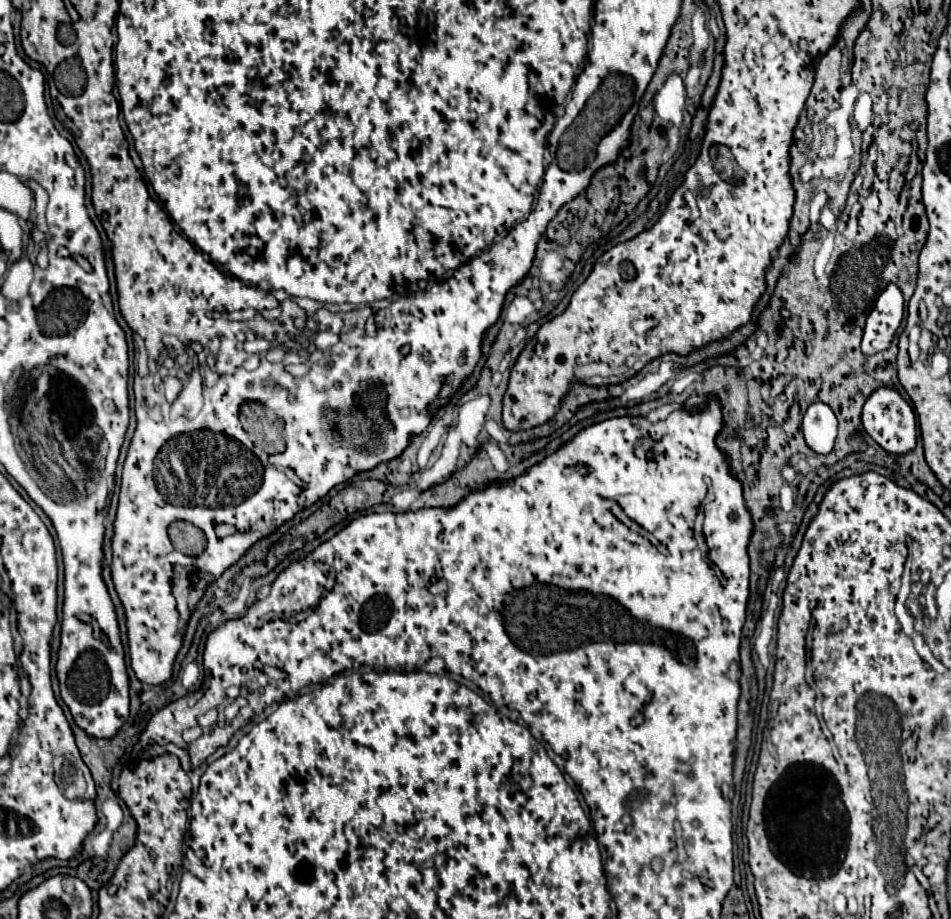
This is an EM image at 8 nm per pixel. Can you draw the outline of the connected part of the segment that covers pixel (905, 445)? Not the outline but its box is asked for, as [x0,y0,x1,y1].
[861,385,917,455]

